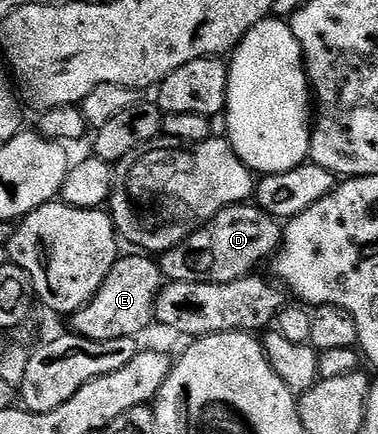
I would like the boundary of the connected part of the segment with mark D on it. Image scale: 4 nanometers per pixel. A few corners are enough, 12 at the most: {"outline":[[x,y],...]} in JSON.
{"outline":[[258,204],[217,212],[164,250],[167,282],[229,284],[282,245]]}

